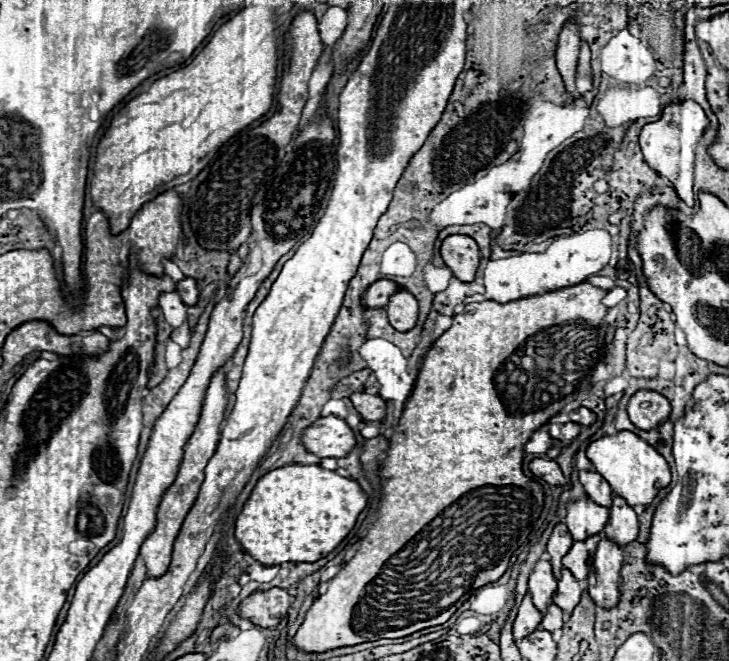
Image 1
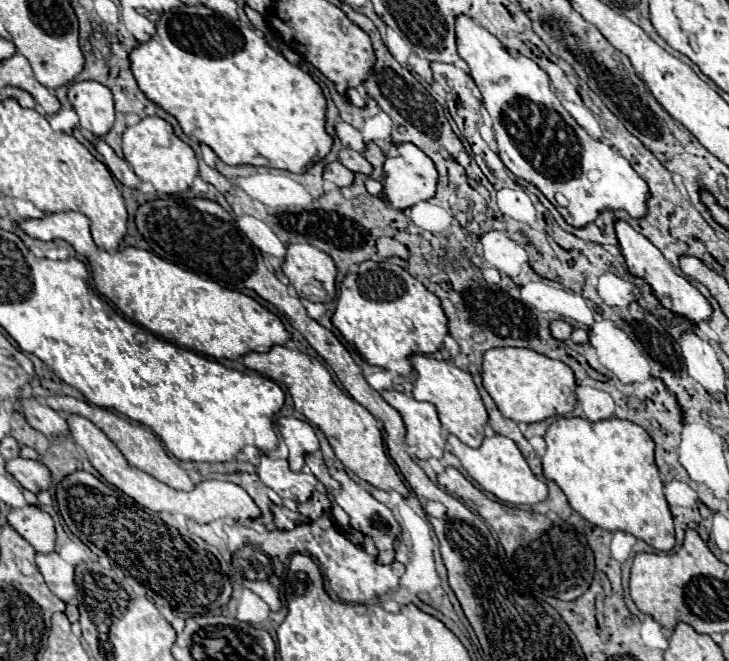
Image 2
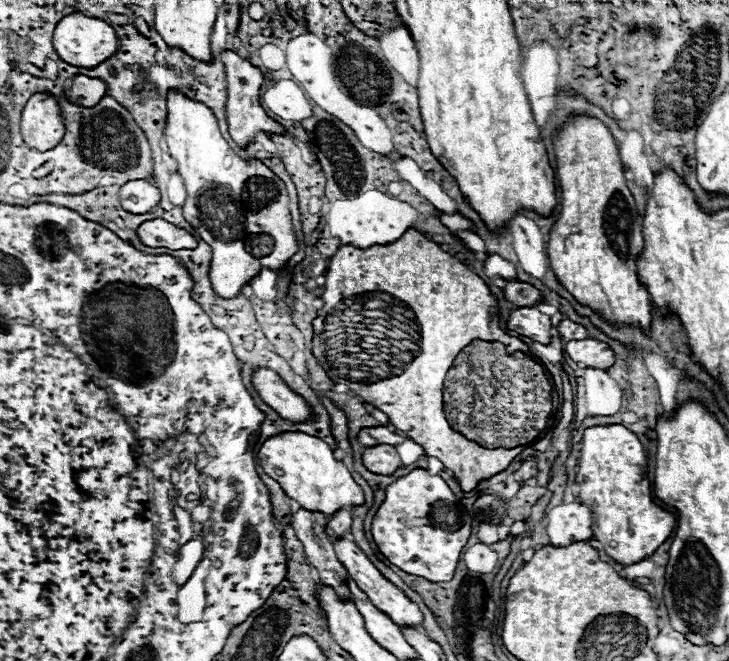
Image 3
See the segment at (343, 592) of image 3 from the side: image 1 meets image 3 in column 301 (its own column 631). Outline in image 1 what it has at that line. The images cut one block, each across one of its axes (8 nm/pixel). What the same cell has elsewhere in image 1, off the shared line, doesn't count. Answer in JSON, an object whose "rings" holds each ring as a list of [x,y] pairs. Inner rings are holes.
{"rings":[[[612,494],[610,520],[604,528],[604,534],[618,546],[626,546],[638,536],[638,514],[618,494]]]}

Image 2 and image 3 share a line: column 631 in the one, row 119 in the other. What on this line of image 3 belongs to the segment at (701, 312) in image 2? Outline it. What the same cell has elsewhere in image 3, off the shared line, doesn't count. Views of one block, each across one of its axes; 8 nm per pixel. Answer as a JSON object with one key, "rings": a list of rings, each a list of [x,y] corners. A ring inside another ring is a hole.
{"rings":[[[224,50],[220,54],[220,62],[226,68],[226,92],[228,92],[228,98],[226,98],[226,120],[228,120],[230,136],[240,146],[246,146],[250,140],[254,140],[256,132],[282,134],[284,128],[278,122],[274,122],[272,118],[268,118],[266,112],[262,110],[260,102],[258,102],[258,92],[260,92],[260,86],[262,86],[262,72],[256,66],[252,66],[246,58],[240,58],[232,50]]]}

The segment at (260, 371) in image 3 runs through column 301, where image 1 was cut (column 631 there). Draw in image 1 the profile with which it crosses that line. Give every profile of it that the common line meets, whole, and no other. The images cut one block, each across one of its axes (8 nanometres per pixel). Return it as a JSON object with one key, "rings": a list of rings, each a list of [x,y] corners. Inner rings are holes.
{"rings":[[[638,390],[628,402],[628,416],[642,430],[656,428],[670,414],[670,402],[654,390]]]}

